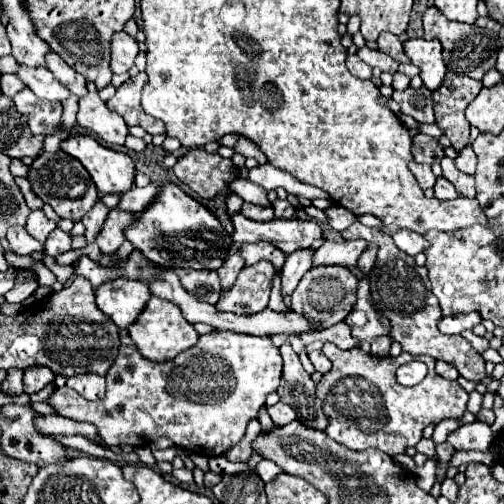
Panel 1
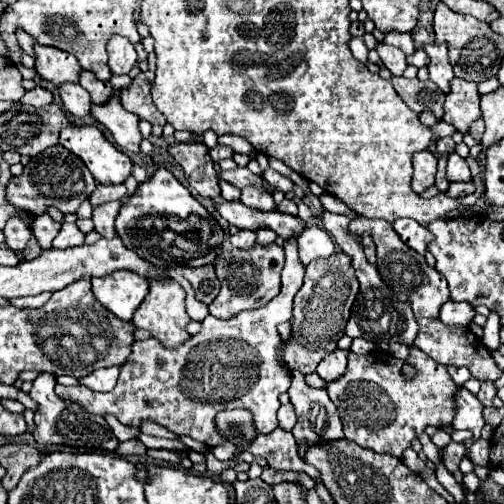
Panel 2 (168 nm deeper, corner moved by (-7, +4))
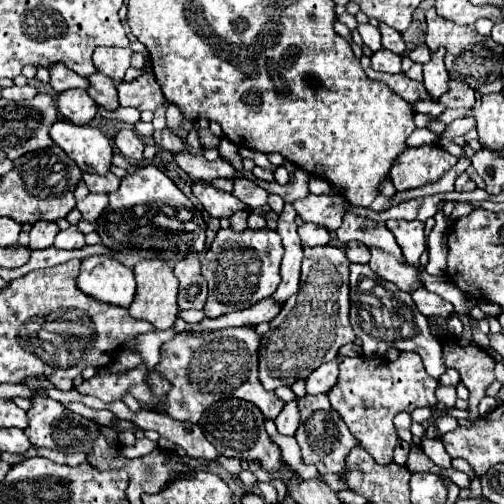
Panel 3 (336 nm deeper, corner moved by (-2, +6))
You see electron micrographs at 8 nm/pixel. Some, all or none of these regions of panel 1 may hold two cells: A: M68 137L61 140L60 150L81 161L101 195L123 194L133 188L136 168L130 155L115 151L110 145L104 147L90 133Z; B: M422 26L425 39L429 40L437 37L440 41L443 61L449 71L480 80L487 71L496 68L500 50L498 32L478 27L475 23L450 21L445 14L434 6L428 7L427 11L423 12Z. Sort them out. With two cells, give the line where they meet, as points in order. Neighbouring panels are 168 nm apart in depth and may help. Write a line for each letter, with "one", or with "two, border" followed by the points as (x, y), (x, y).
A: one
B: one

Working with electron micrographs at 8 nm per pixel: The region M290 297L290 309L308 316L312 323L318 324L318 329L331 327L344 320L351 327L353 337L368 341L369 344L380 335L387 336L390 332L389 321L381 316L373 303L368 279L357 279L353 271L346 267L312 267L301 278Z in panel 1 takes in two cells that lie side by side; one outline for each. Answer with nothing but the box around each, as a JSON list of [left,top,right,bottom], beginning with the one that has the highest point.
[[290,267,359,329],[344,278,390,344]]

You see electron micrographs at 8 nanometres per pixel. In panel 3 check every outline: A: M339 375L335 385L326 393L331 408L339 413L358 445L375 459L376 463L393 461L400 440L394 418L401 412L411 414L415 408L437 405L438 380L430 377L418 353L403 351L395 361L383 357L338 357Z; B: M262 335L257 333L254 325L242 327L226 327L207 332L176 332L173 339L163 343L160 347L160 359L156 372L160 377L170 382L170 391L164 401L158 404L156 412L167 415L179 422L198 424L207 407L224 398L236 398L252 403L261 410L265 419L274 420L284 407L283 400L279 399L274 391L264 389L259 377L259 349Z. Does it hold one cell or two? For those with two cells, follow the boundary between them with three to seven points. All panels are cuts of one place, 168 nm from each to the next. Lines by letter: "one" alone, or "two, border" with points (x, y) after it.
A: one
B: one

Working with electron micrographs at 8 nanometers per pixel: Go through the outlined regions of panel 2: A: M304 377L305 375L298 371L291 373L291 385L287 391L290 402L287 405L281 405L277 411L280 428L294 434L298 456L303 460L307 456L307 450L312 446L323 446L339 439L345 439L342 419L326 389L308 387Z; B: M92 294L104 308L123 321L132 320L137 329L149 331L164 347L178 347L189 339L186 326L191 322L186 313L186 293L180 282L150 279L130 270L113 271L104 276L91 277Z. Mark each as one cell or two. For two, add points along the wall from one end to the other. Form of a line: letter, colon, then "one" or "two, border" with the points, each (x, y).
A: two, border (290, 402), (296, 417), (295, 425), (291, 431)
B: two, border (150, 279), (148, 281), (148, 290), (135, 309), (132, 319)

